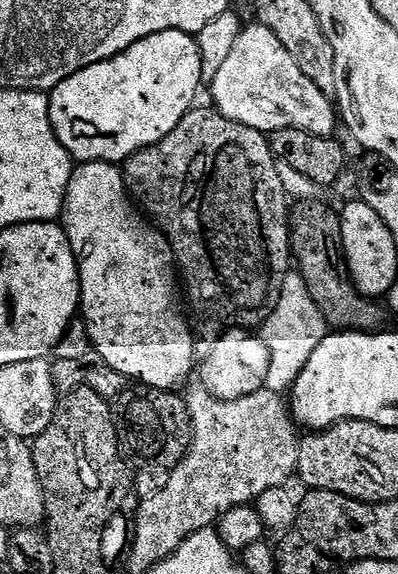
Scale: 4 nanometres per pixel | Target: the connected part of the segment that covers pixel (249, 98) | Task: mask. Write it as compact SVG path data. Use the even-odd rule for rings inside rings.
M259 21L253 22L253 27L245 26L241 30L238 41L234 41L234 47L226 56L226 61L222 61L222 65L218 65L218 71L210 76L210 83L212 99L216 102L213 103L215 110L230 121L238 121L265 133L293 127L315 135L337 134L338 111L333 100L322 89L318 89L318 85L314 85L314 81L310 81L310 77L306 77L302 69L298 69L282 41L278 41L278 37L274 37L274 33L270 33L270 29L263 27Z

